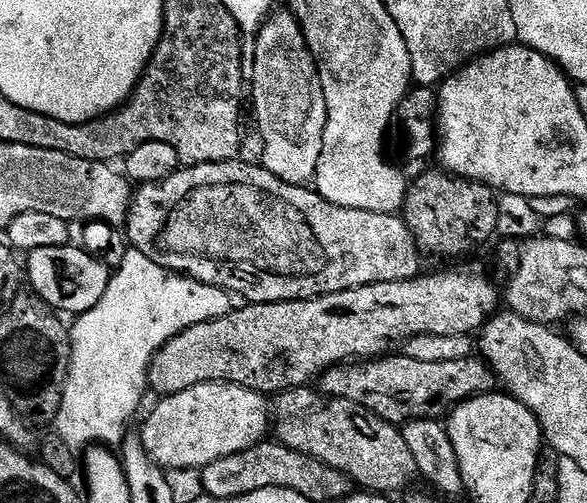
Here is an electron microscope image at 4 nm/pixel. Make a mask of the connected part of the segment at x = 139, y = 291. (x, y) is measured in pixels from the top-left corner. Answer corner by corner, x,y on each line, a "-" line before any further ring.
132,249
126,250
121,266
110,274
109,284
99,301
99,305
95,305
89,311
84,311
84,313
72,320
71,342
73,348
71,349
71,361
69,362
69,376
63,389
63,401
59,405
55,434
63,437
63,441
67,441
67,445
71,445
71,449
78,453
84,452
94,445
104,445
110,449
120,448
121,444
125,441
126,435
130,434
131,427
129,427
129,422
137,415
137,402
144,397
145,391
147,395
149,366
157,350
167,341
171,341
171,337
183,333
189,327
194,327
200,323
206,323
212,319
218,319
219,317
228,315
231,310
229,299
231,300
230,292
226,291
224,287
212,287
206,283
200,283
199,281
190,279
188,275
178,275
176,271
168,271
159,265
155,265
155,261
151,261
151,257
143,257
143,253

